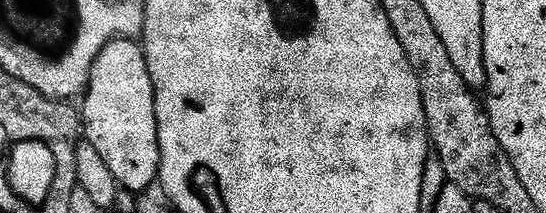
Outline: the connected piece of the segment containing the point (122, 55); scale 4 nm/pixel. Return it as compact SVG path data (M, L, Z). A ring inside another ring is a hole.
M122 38L112 40L95 58L95 66L91 72L89 86L84 93L85 109L80 109L79 115L83 121L83 136L107 162L111 174L115 174L118 185L124 191L134 194L148 193L149 187L156 185L161 170L161 151L157 137L157 119L155 118L155 90L153 79L147 66L144 47L136 39Z

